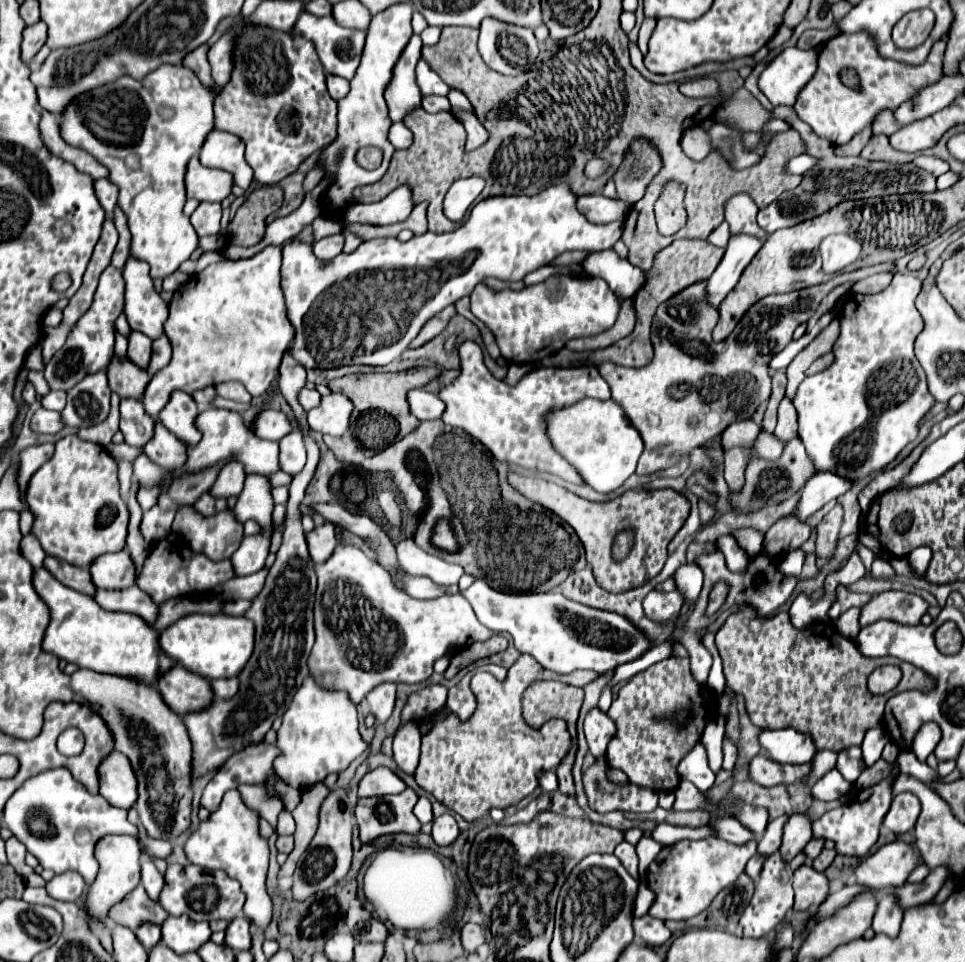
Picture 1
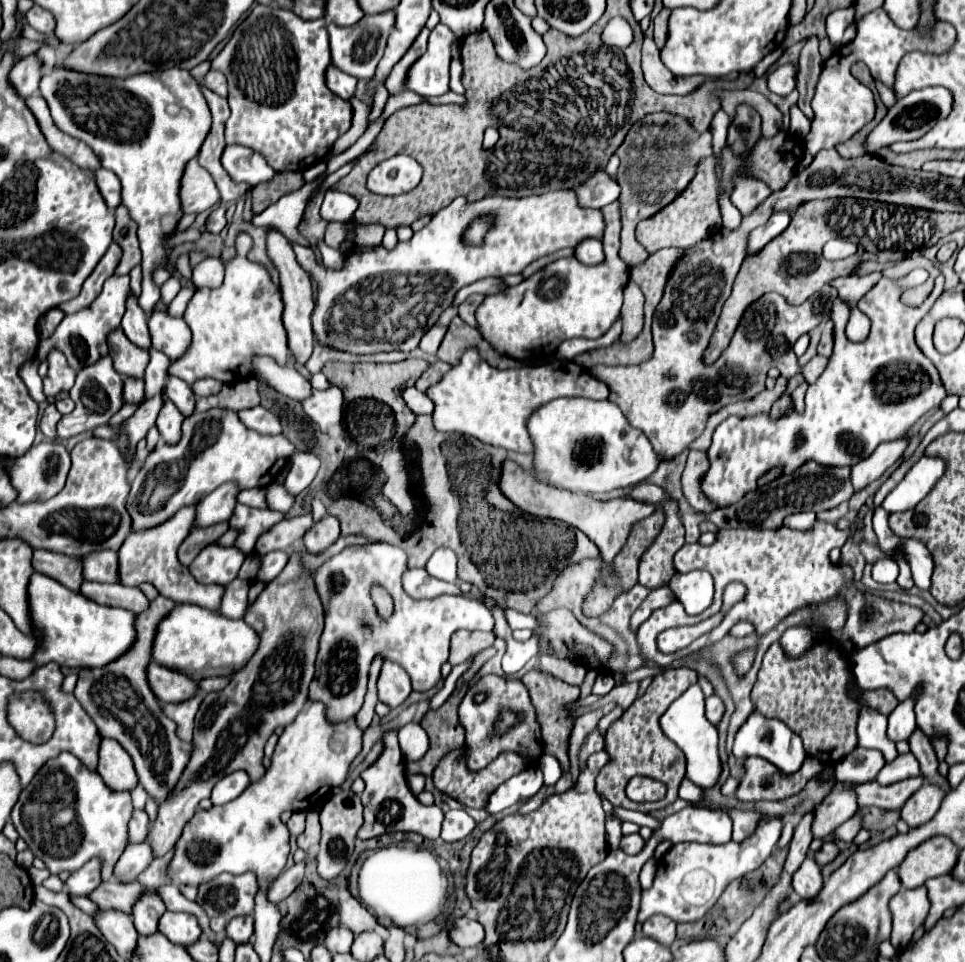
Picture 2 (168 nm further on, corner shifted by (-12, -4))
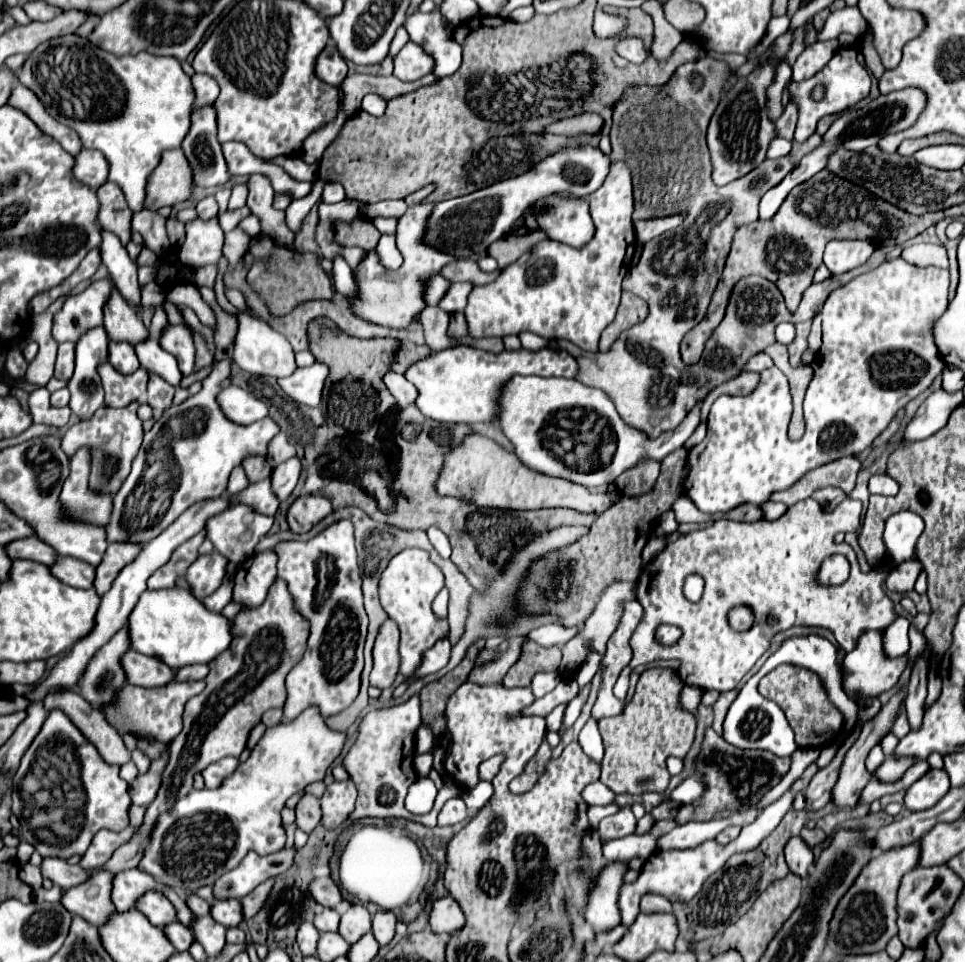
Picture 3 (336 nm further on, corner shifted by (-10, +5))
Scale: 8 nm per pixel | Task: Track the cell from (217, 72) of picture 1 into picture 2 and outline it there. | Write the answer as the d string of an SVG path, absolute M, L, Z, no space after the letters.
M218 70L208 72L202 82L204 82L212 92L216 92L216 94L220 94L220 96L226 96L226 92L228 92L228 80L226 80L224 74L220 74Z

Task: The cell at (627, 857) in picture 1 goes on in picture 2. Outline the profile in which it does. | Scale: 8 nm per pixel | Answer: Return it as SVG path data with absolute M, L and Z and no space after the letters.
M630 834L620 840L620 850L624 850L626 854L640 854L642 848L644 848L644 840L640 834Z

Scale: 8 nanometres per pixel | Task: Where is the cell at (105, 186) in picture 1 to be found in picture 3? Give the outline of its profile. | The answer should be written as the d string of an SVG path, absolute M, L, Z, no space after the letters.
M82 149L82 153L74 157L74 177L92 189L98 189L108 179L106 157L94 149Z

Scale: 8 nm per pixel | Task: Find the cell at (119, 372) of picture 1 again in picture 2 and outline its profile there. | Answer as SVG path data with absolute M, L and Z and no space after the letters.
M122 330L108 336L110 356L114 360L114 370L124 378L144 378L144 366L148 366L148 350L134 346Z

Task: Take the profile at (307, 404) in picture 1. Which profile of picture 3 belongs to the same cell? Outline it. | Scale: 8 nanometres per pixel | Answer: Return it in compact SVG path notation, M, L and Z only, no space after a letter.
M230 289L226 291L226 297L228 301L238 309L238 333L236 333L236 347L234 347L234 361L248 373L254 373L254 375L272 375L272 377L288 377L290 373L294 373L296 369L296 363L294 363L294 351L292 351L292 345L288 343L288 339L274 331L268 323L252 317L248 311L246 311L246 305L244 305L244 297L242 293L238 293L236 289Z

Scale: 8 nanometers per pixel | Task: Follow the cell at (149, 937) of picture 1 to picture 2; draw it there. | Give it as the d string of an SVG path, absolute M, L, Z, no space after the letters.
M156 892L144 894L132 910L132 920L138 930L138 934L149 936L158 931L158 920L166 911L162 900L158 898Z

